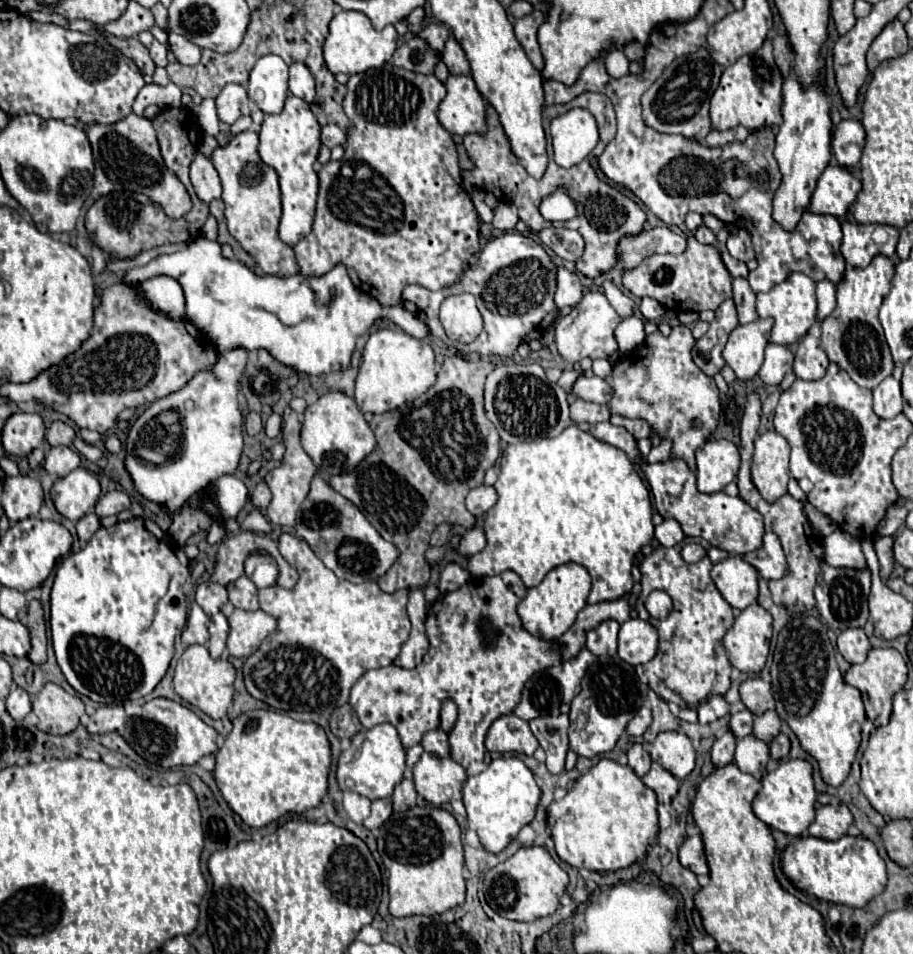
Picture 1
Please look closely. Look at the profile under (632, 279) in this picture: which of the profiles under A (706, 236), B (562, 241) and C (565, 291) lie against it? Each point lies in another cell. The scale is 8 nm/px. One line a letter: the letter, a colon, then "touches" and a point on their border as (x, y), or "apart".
A: touches (703, 243)
B: apart
C: apart

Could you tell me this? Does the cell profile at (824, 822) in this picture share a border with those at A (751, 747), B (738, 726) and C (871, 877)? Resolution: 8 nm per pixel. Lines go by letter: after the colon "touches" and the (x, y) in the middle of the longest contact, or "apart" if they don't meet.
A: apart
B: apart
C: touches (826, 839)

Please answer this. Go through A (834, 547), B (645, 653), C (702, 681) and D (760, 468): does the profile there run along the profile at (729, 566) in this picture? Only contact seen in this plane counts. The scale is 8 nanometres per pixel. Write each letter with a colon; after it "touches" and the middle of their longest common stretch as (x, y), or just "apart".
A: apart
B: apart
C: touches (719, 591)
D: apart

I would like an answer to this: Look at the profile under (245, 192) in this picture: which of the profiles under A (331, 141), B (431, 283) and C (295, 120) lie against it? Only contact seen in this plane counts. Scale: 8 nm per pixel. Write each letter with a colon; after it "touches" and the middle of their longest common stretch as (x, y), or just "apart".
A: apart
B: touches (295, 259)
C: touches (279, 189)

